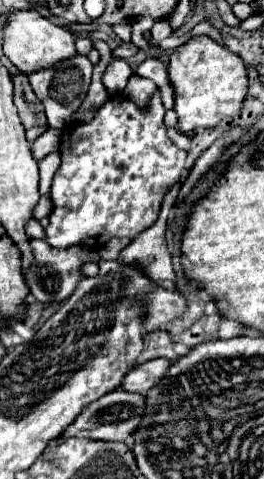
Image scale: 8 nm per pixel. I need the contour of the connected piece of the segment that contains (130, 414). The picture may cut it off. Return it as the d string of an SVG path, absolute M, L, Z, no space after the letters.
M118 389L114 393L104 395L102 399L84 407L84 411L74 419L74 423L64 431L64 437L88 437L102 441L130 441L134 437L134 429L138 429L138 421L142 421L142 411L146 409L146 397L138 393L128 393Z

